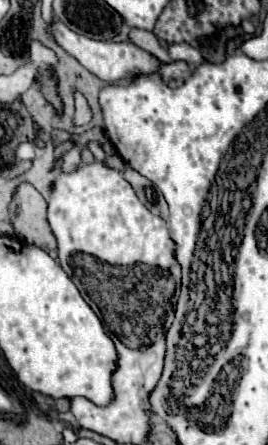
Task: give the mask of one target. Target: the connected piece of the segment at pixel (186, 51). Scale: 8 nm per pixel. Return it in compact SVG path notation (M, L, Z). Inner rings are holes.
M171 43L171 45L167 45L167 53L169 53L171 59L183 59L183 61L187 61L191 67L197 67L199 63L207 61L205 55L199 49L191 47L189 43Z

